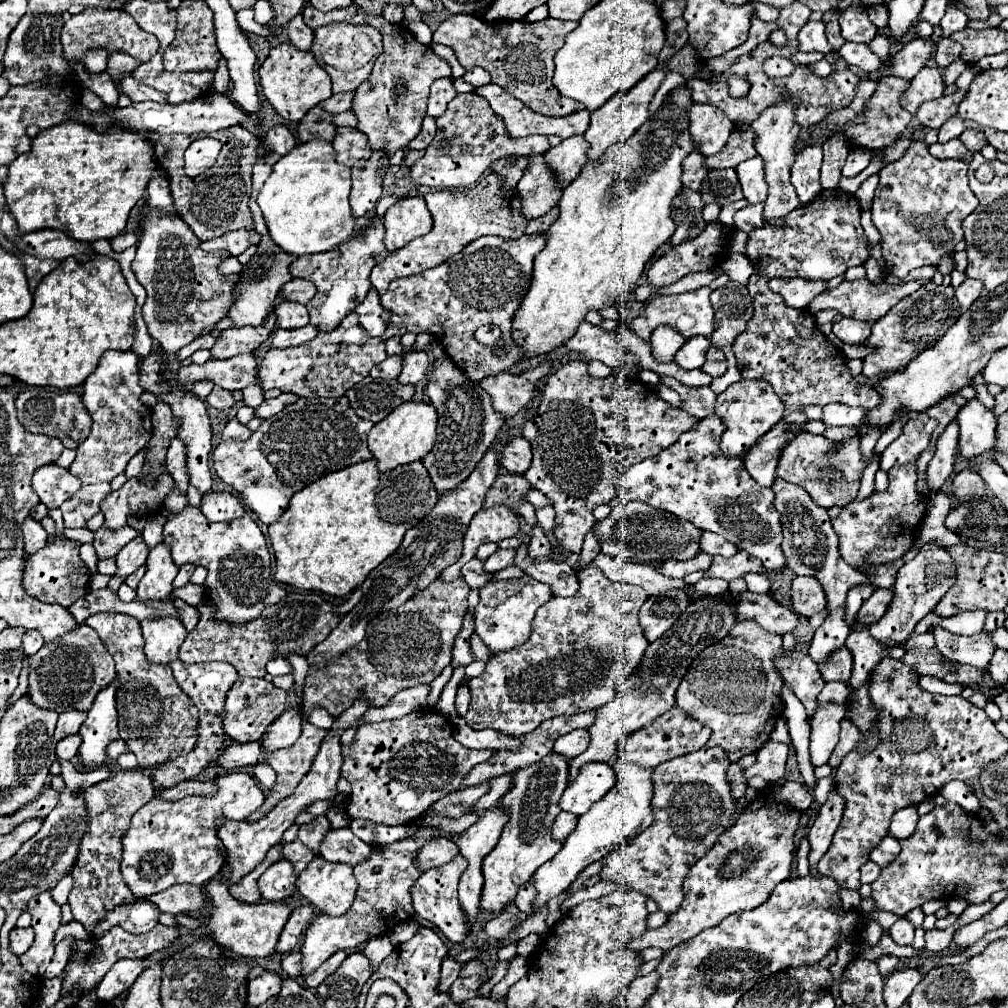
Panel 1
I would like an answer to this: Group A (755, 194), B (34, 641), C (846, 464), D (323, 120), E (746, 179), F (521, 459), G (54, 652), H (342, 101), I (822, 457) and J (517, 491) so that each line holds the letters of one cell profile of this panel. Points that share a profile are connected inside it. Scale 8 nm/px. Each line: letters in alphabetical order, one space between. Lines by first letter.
A E
B
C I
D
F
G
H
J

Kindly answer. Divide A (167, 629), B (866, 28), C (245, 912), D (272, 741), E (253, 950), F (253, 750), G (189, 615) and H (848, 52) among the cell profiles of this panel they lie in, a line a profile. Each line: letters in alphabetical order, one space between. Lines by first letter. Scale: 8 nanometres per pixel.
A
B
C E
D
F
G
H

